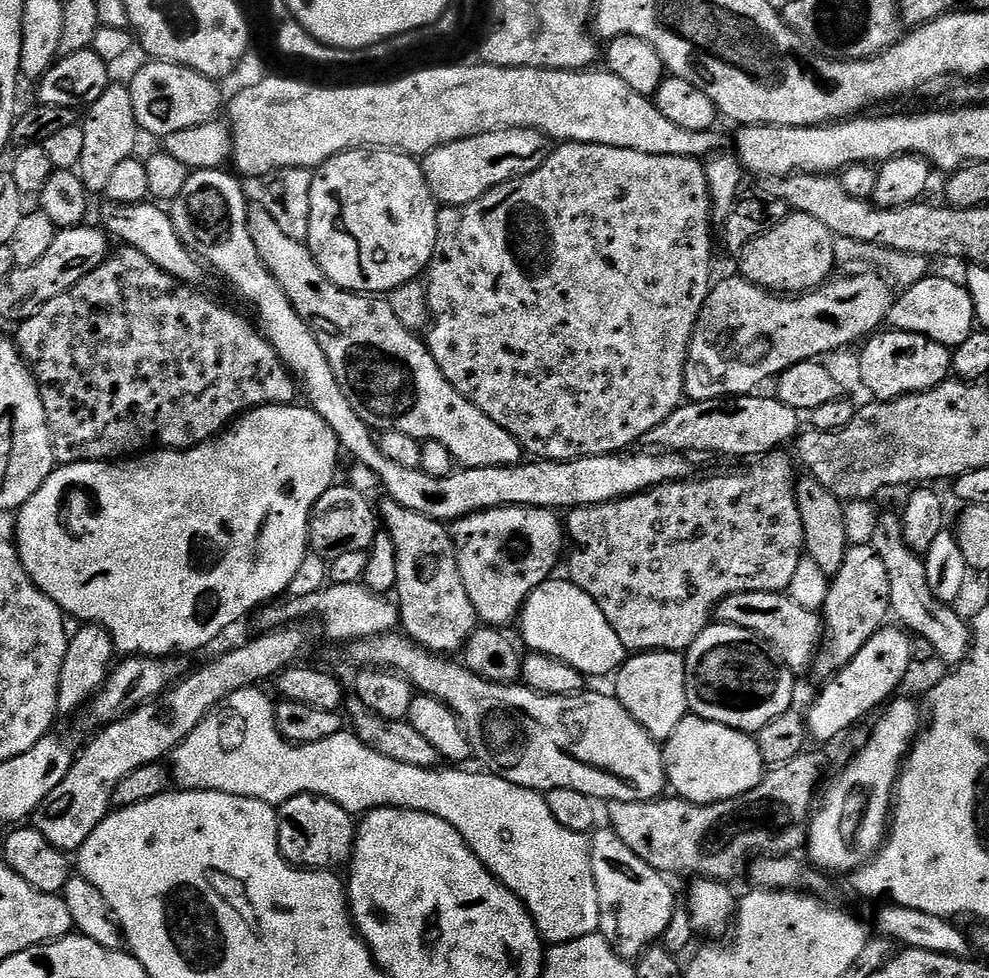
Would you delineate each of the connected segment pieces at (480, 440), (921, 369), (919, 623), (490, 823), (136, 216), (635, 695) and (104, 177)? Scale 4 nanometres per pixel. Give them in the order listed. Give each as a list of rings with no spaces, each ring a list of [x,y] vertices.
[[[256,202],[248,210],[249,237],[257,246],[258,255],[262,258],[266,270],[274,276],[278,286],[293,304],[294,310],[308,324],[310,330],[321,344],[322,353],[330,362],[338,386],[350,402],[354,413],[377,433],[397,432],[410,434],[410,438],[418,441],[433,440],[442,442],[446,450],[450,450],[453,461],[461,468],[501,468],[521,463],[526,453],[520,443],[510,434],[510,430],[502,430],[498,422],[486,418],[478,406],[474,406],[438,370],[438,362],[428,352],[427,343],[415,331],[408,331],[406,326],[394,318],[394,310],[390,310],[387,299],[377,298],[372,294],[347,292],[340,288],[318,266],[312,251],[303,240],[295,240],[287,236],[279,228],[278,222],[270,218],[270,210]]]
[[[880,330],[863,341],[864,349],[860,352],[860,380],[869,392],[873,401],[897,400],[910,394],[925,392],[937,388],[944,380],[949,379],[952,370],[952,348],[932,341],[922,333]]]
[[[881,511],[875,523],[871,545],[878,550],[878,558],[886,566],[886,574],[890,578],[890,602],[888,607],[891,615],[896,616],[901,625],[909,633],[926,638],[930,646],[934,646],[936,660],[947,666],[959,666],[968,659],[968,651],[972,648],[972,629],[967,619],[963,620],[953,605],[944,604],[930,590],[930,582],[924,569],[925,557],[906,546],[906,538],[902,538],[900,512]]]
[[[253,686],[250,688],[243,688],[238,690],[234,694],[230,694],[226,699],[224,699],[220,705],[217,706],[216,711],[213,715],[207,716],[200,725],[195,728],[195,730],[188,735],[188,737],[183,740],[177,748],[172,751],[170,757],[170,776],[173,781],[176,780],[181,789],[187,790],[189,792],[225,792],[226,794],[234,794],[235,796],[241,796],[242,798],[254,798],[255,800],[261,800],[267,804],[273,806],[279,806],[286,803],[290,798],[295,796],[301,796],[302,794],[310,794],[311,796],[324,796],[327,800],[333,800],[338,802],[338,806],[342,806],[342,810],[353,814],[367,814],[373,812],[376,808],[409,808],[415,812],[425,812],[426,814],[434,814],[438,818],[442,818],[446,822],[450,822],[450,826],[454,826],[454,830],[458,830],[458,834],[462,834],[462,838],[470,846],[470,850],[474,850],[474,854],[478,854],[478,858],[485,864],[493,874],[506,886],[511,892],[517,896],[517,898],[524,903],[526,910],[532,916],[532,921],[536,924],[536,929],[540,932],[540,937],[544,940],[545,945],[551,946],[553,944],[565,944],[571,940],[577,940],[578,938],[586,938],[587,936],[594,936],[599,933],[600,930],[600,915],[598,914],[598,890],[596,889],[596,883],[594,882],[594,870],[592,869],[592,846],[589,837],[582,832],[575,832],[574,830],[566,830],[566,826],[562,826],[562,822],[558,822],[558,818],[554,818],[554,814],[550,814],[550,806],[548,805],[547,799],[541,793],[534,791],[532,788],[523,788],[522,786],[514,786],[514,782],[506,782],[501,776],[494,776],[491,772],[487,770],[479,770],[480,772],[460,772],[464,770],[457,770],[452,766],[444,767],[434,767],[434,768],[419,768],[418,766],[406,766],[402,762],[394,762],[394,758],[386,758],[382,754],[378,754],[374,750],[370,750],[370,746],[366,746],[355,736],[351,731],[342,730],[338,734],[334,734],[330,738],[322,738],[322,742],[310,742],[309,744],[291,744],[287,738],[284,737],[276,728],[276,704],[274,700],[271,700],[266,693],[260,692],[259,687]]]
[[[108,202],[105,205],[102,210],[102,220],[105,224],[103,227],[111,237],[115,239],[117,237],[123,245],[145,254],[146,258],[176,280],[191,284],[200,282],[198,280],[202,276],[203,265],[194,252],[179,238],[167,209],[162,210],[163,207],[154,202],[142,204]]]
[[[641,652],[625,659],[615,673],[616,689],[614,695],[629,714],[657,740],[663,742],[678,730],[678,722],[689,715],[686,698],[686,666],[684,656],[678,652]]]
[[[109,83],[108,88],[98,98],[98,102],[89,104],[83,113],[82,127],[84,129],[84,143],[78,175],[81,182],[88,188],[89,193],[103,193],[106,182],[110,182],[113,171],[118,162],[133,159],[136,148],[138,129],[134,118],[134,102],[130,98],[128,84]]]

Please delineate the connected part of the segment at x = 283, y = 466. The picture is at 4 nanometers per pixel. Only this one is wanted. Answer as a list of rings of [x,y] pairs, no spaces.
[[[267,404],[261,408],[252,408],[243,416],[232,421],[227,428],[218,436],[212,437],[207,444],[199,444],[193,448],[183,450],[152,450],[147,454],[137,455],[135,458],[125,458],[119,462],[105,462],[102,460],[91,460],[90,462],[82,462],[81,464],[61,464],[52,469],[52,473],[46,478],[46,482],[42,482],[42,486],[38,486],[38,490],[30,499],[21,506],[16,512],[16,553],[20,555],[22,566],[26,570],[26,574],[33,580],[37,588],[42,589],[48,597],[60,607],[61,612],[76,617],[81,622],[96,624],[100,628],[105,628],[112,639],[112,647],[117,653],[129,656],[155,656],[157,658],[172,658],[180,654],[188,654],[184,652],[196,652],[199,648],[204,648],[207,644],[212,644],[231,624],[239,622],[243,616],[251,617],[253,613],[264,607],[266,604],[272,603],[273,600],[283,597],[288,591],[290,582],[294,582],[294,574],[298,574],[298,570],[302,567],[302,562],[310,555],[310,545],[308,542],[308,519],[312,513],[314,502],[318,502],[318,498],[322,498],[322,494],[326,494],[328,488],[333,487],[336,476],[336,463],[342,457],[342,449],[340,447],[339,438],[335,436],[334,430],[327,425],[327,422],[309,406],[297,406],[296,404]]]

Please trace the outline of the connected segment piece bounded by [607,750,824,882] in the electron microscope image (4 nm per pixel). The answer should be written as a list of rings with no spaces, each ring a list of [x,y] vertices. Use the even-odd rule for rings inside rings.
[[[805,750],[788,764],[769,767],[754,790],[738,798],[730,798],[713,804],[691,804],[679,798],[661,798],[642,802],[611,801],[607,805],[610,830],[642,858],[654,870],[665,874],[685,872],[688,878],[707,878],[721,882],[732,882],[735,876],[749,871],[753,860],[759,856],[790,856],[808,843],[808,822],[812,818],[818,800],[820,771],[824,768],[824,756],[820,752]]]

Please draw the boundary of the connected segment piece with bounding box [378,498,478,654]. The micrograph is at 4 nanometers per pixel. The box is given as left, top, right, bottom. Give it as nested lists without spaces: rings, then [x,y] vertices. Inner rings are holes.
[[[389,498],[382,500],[378,516],[398,554],[394,600],[400,609],[399,627],[403,635],[428,652],[459,653],[478,626],[478,617],[458,570],[451,531],[441,521],[426,518],[426,514],[408,510]]]

